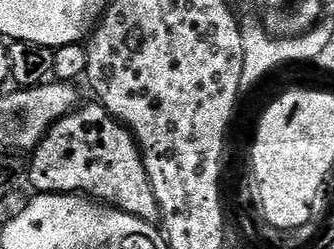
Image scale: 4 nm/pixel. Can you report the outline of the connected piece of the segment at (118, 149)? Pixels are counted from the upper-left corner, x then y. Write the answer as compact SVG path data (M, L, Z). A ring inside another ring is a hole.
M81 104L52 125L37 149L31 150L32 162L26 165L26 181L28 177L36 193L87 195L105 205L111 205L114 209L132 213L143 221L159 222L158 199L154 199L154 191L150 187L150 175L146 175L144 157L140 154L140 146L132 136L132 130L126 128L121 121L112 118L103 105L91 104Z

